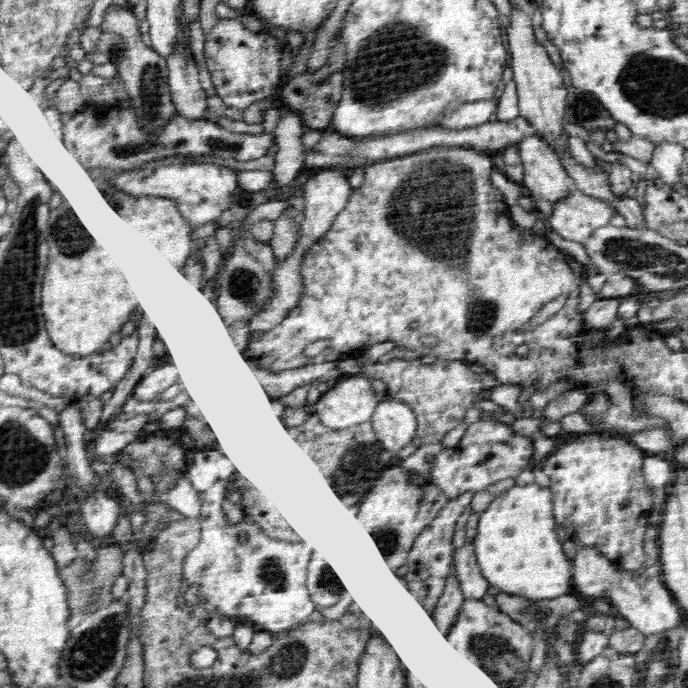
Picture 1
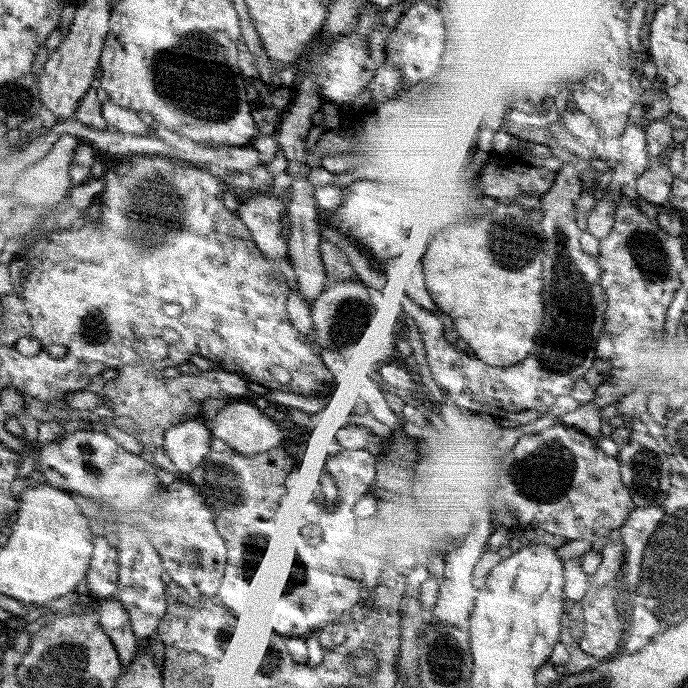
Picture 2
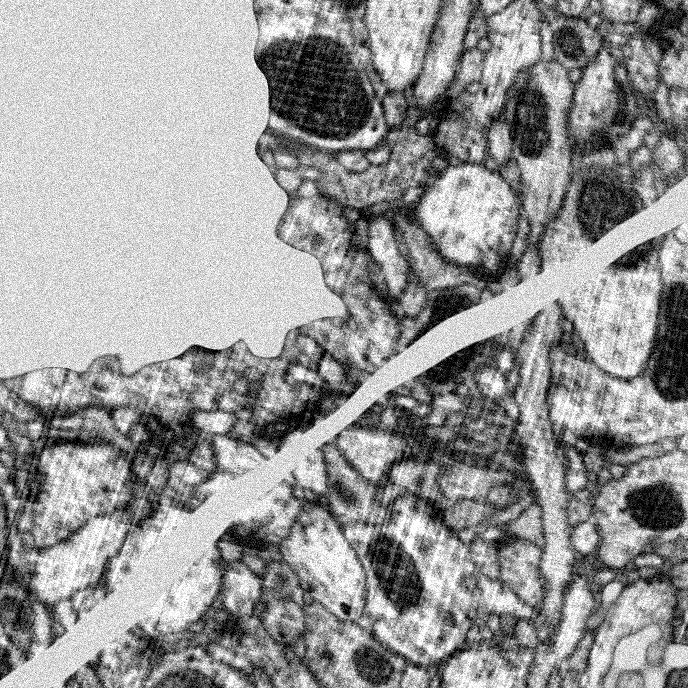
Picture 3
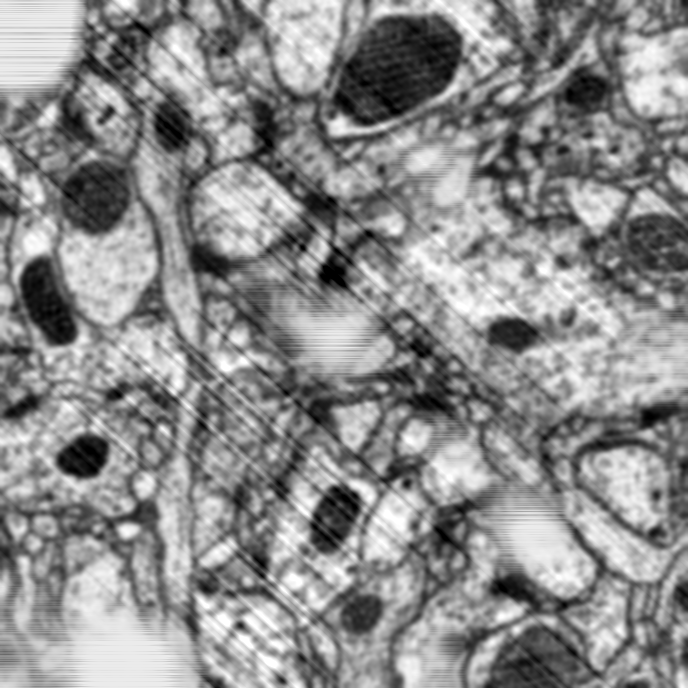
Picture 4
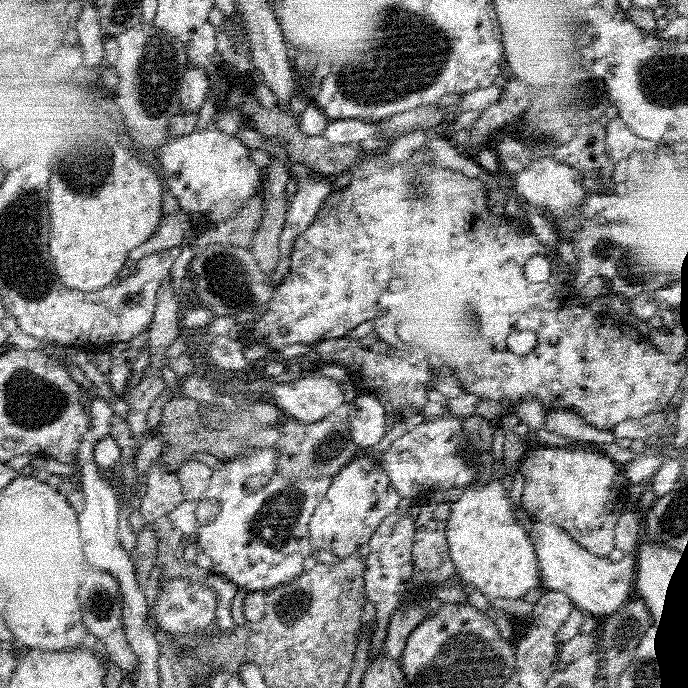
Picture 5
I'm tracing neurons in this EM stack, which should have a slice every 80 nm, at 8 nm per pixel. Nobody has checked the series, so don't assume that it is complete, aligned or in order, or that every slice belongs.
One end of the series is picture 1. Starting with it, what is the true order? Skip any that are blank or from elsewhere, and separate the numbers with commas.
1, 2, 5, 3, 4

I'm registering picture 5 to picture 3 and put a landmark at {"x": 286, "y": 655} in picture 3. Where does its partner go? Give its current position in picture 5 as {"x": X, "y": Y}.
{"x": 381, "y": 604}

